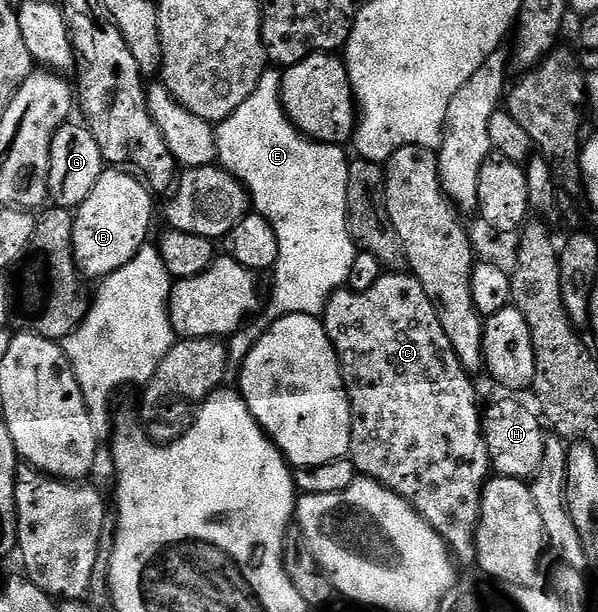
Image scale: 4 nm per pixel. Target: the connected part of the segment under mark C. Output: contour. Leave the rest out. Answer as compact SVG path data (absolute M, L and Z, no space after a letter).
M385 273L373 285L373 289L352 291L344 289L335 291L322 313L323 327L329 333L331 344L339 358L339 368L343 374L343 384L351 402L351 449L349 458L360 476L376 479L383 487L397 493L407 503L410 503L423 520L439 534L456 560L460 564L476 558L473 540L475 528L479 526L479 506L483 496L483 484L489 478L491 458L483 440L483 424L481 422L481 406L475 400L475 387L471 384L472 376L461 364L449 337L445 337L445 329L441 329L441 321L437 317L437 309L425 293L421 281L417 281L410 273Z

